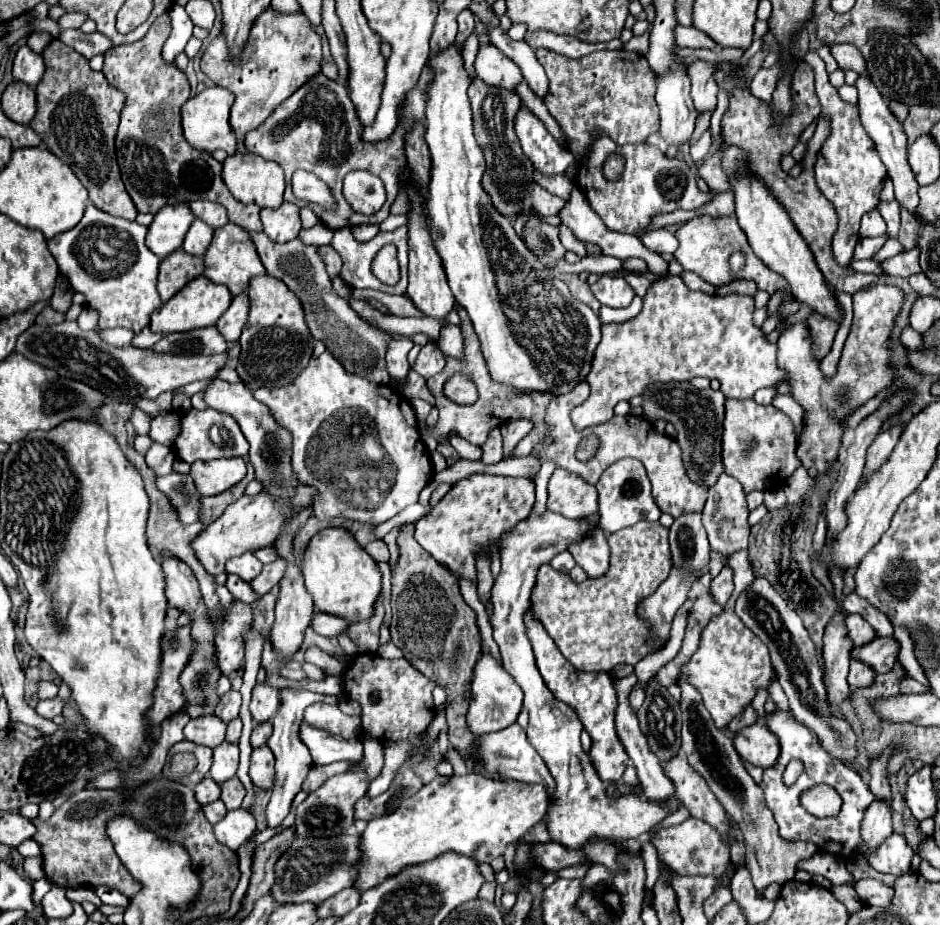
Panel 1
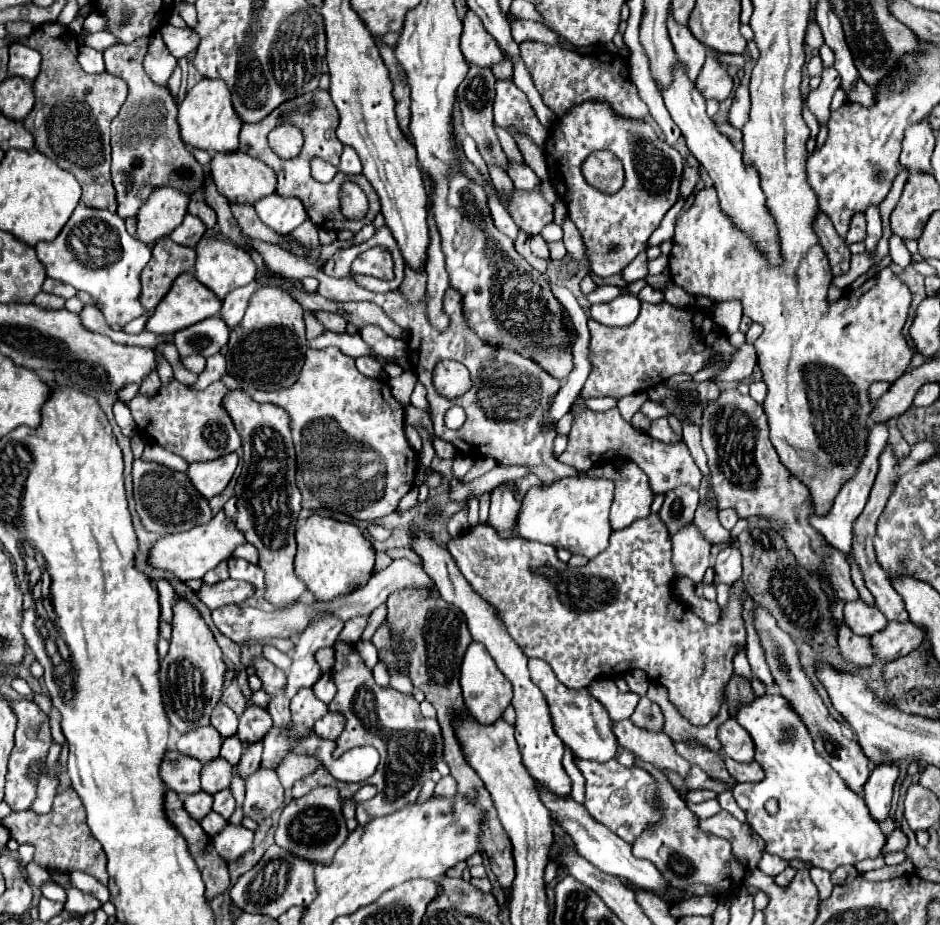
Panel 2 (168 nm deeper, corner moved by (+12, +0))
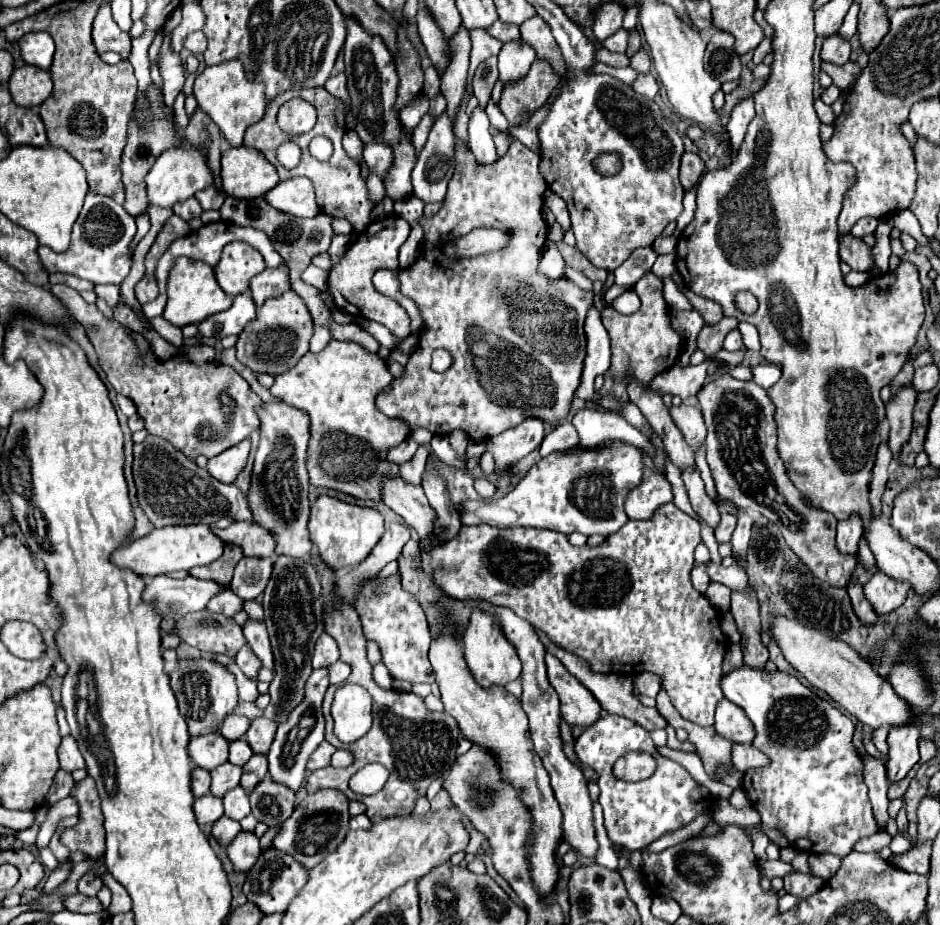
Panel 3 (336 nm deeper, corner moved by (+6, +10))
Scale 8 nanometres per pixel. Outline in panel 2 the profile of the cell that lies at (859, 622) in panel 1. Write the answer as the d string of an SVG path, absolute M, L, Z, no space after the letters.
M862 600L844 606L844 624L858 636L872 636L886 626L884 614L876 606L866 606Z

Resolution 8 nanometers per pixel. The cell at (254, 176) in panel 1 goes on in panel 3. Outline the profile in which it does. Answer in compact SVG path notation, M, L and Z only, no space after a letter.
M238 146L222 152L222 192L232 198L258 198L272 190L280 180L276 168L258 150Z

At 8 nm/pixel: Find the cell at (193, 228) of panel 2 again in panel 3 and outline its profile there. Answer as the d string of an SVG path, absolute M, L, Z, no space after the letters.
M192 196L192 198L184 200L184 202L178 202L178 204L176 204L176 208L174 208L174 214L182 216L184 220L198 218L198 216L202 214L202 206L200 206L200 202Z

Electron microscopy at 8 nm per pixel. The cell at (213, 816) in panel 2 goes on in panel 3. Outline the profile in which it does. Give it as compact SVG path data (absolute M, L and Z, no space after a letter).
M222 816L220 822L214 822L212 826L212 836L218 840L218 844L222 848L228 846L228 842L232 842L232 838L240 832L240 824L234 822L234 820L228 820L228 816Z

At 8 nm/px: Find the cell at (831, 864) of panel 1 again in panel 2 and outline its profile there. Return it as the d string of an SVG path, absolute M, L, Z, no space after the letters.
M764 854L762 860L760 860L760 864L758 864L758 868L760 868L762 872L770 874L770 876L778 876L778 874L780 874L782 870L786 870L788 866L790 866L788 860L782 860L782 858L770 856L770 854Z

